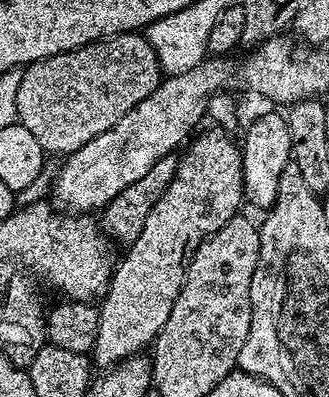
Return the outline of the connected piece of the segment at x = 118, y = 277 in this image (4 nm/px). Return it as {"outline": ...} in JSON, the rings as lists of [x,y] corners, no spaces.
{"outline":[[[223,129],[212,130],[216,131],[201,130],[187,144],[188,152],[184,156],[182,154],[179,156],[174,181],[170,181],[170,185],[162,193],[154,209],[150,209],[150,217],[146,217],[146,225],[142,225],[142,233],[138,233],[136,240],[127,248],[128,256],[121,263],[119,260],[115,264],[112,283],[98,303],[100,320],[94,348],[94,363],[97,368],[115,367],[124,359],[139,356],[143,352],[140,350],[147,343],[148,346],[155,344],[157,335],[166,325],[166,317],[170,317],[170,309],[174,309],[174,301],[178,301],[178,293],[186,281],[192,254],[211,235],[218,233],[218,229],[222,229],[226,221],[233,219],[241,210],[240,203],[245,202],[244,157],[241,148],[237,140],[236,143],[232,140],[233,136],[229,132]]]}

